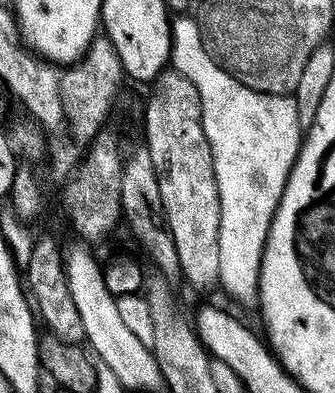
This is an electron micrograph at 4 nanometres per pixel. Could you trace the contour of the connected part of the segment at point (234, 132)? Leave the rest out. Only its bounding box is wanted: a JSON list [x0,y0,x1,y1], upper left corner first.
[171,17,303,308]

